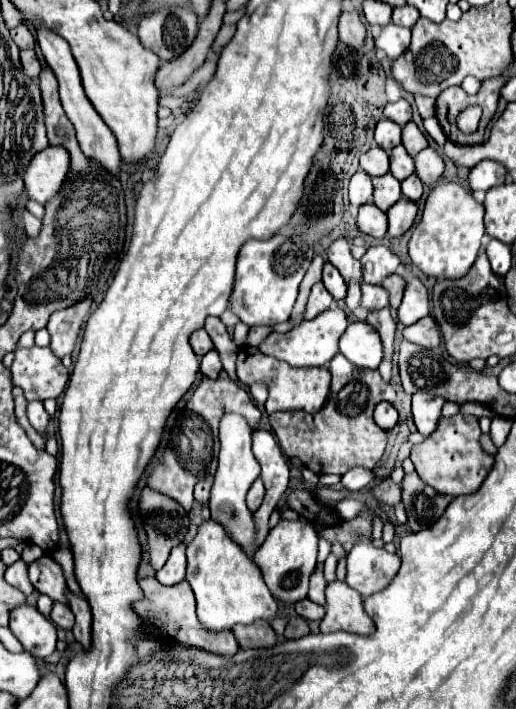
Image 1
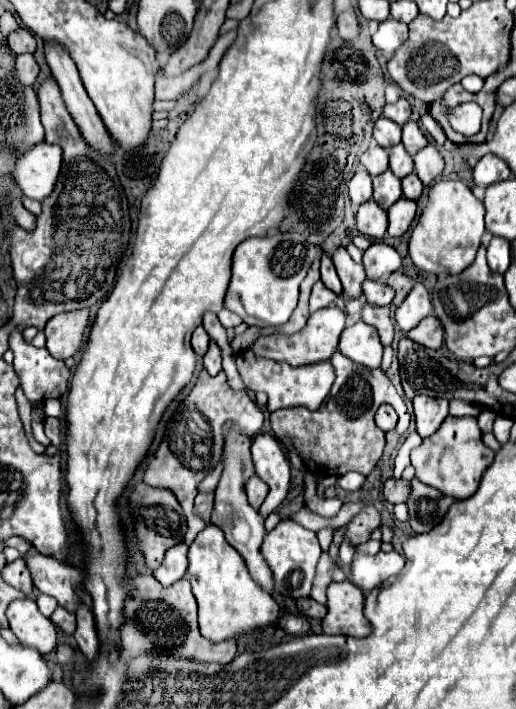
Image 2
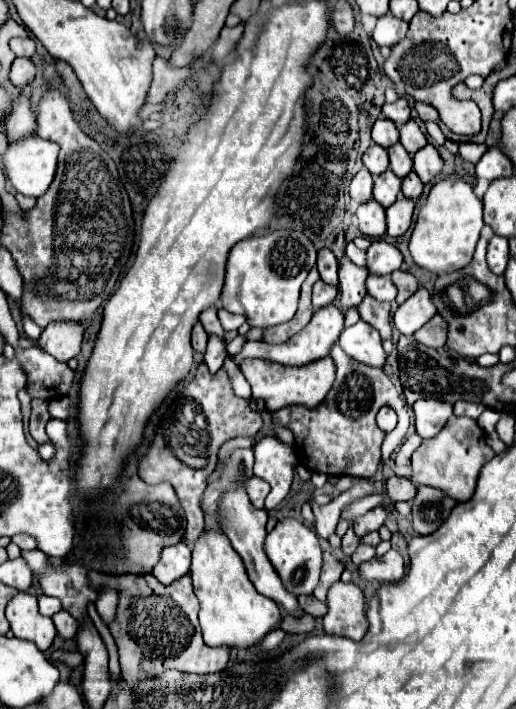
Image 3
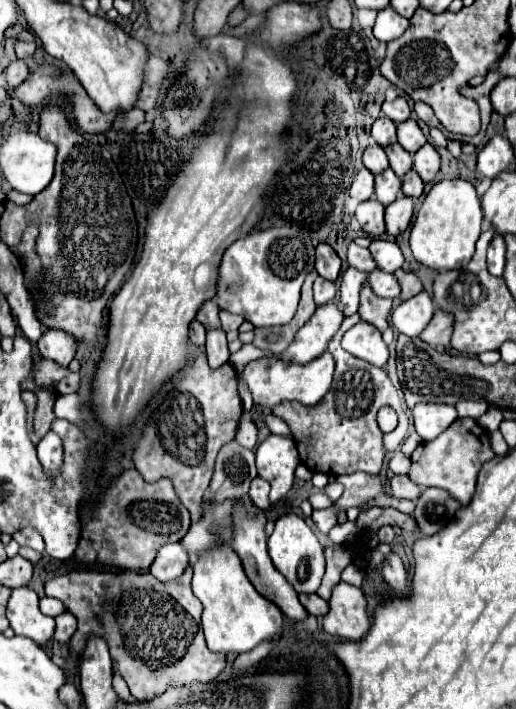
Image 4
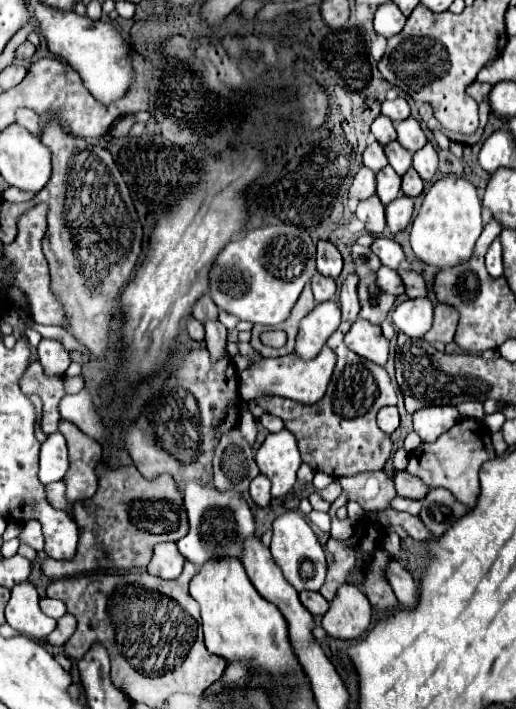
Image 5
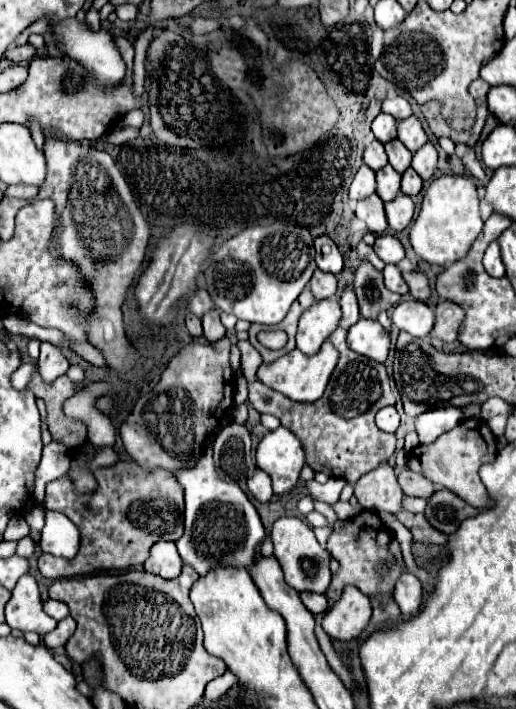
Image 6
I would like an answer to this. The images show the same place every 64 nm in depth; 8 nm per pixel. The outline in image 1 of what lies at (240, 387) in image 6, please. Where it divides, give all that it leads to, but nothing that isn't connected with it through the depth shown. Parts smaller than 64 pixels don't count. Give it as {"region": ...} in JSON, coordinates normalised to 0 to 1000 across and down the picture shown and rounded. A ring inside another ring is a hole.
{"region":[[[473,488],[461,496],[457,511],[457,528],[469,542],[492,542],[512,539],[519,544],[519,564],[516,564],[516,581],[527,584],[535,578],[589,578],[589,581],[616,581],[640,553],[640,522],[632,516],[609,516],[609,519],[566,519],[554,511],[543,511],[535,505],[512,502],[500,491]]]}

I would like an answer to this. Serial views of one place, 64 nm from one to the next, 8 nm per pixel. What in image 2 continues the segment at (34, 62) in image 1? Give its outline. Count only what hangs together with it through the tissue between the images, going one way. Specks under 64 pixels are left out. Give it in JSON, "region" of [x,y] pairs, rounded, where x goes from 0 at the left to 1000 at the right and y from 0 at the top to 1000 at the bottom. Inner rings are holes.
{"region":[[[39,76],[31,79],[31,102],[27,113],[43,121],[62,121],[74,107],[74,90],[62,76]]]}

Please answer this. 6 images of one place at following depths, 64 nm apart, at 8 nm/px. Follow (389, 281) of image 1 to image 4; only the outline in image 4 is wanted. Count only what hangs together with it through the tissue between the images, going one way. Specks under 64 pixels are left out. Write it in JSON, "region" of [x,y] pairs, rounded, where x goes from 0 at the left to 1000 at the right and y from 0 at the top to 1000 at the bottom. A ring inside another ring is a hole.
{"region":[[[767,381],[764,386],[767,386],[767,395],[771,395],[775,403],[779,403],[779,415],[775,415],[779,423],[791,423],[791,420],[798,420],[798,417],[822,412],[818,398],[814,398],[814,392],[810,392],[806,386],[783,384],[783,381]]]}

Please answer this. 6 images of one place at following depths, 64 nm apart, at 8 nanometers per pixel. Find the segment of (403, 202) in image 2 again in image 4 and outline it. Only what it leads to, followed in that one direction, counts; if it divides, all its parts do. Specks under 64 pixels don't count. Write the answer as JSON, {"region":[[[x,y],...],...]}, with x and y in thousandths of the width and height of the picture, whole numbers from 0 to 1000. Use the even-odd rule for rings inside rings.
{"region":[[[775,274],[767,285],[760,285],[756,291],[748,291],[748,327],[756,333],[771,333],[775,327],[783,327],[798,310],[798,279]]]}

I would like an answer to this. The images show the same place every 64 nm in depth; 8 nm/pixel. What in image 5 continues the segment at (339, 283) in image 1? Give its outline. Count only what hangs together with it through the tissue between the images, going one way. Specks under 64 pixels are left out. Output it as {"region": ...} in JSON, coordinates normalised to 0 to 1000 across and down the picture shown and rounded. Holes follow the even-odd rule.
{"region":[[[620,339],[616,341],[612,375],[616,375],[620,386],[643,389],[643,392],[655,392],[655,386],[663,384],[663,361],[640,339]]]}

